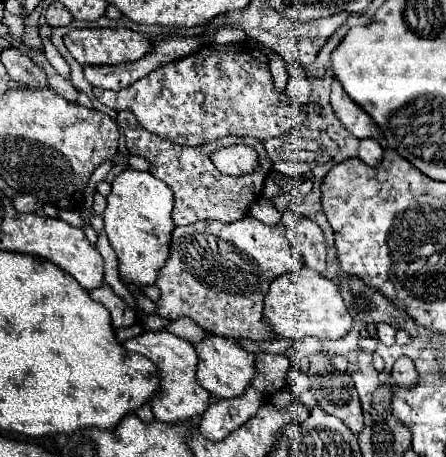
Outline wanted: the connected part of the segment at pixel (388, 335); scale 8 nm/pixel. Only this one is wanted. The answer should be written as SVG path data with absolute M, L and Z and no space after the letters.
M376 324L376 330L378 330L378 340L382 344L386 344L386 346L392 346L394 344L396 330L390 324Z

